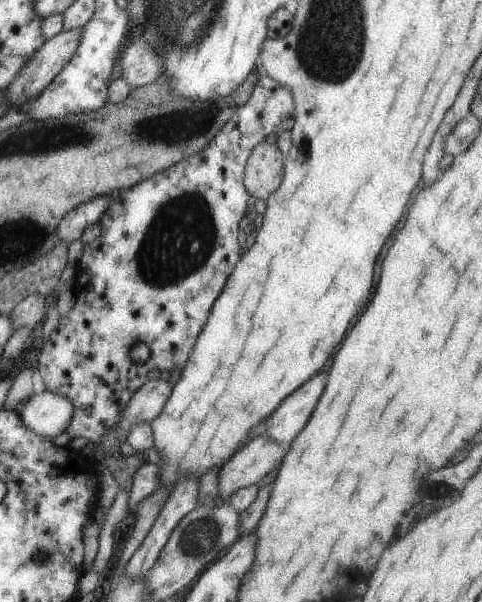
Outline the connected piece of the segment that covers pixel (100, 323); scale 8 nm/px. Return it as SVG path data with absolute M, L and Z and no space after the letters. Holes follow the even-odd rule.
M261 74L256 80L248 99L236 108L231 118L223 124L216 132L216 135L198 153L177 162L177 164L173 164L171 168L165 168L163 172L152 174L133 186L110 193L113 198L107 205L105 212L102 212L97 220L100 223L100 234L92 242L83 244L81 256L79 256L76 263L74 284L71 288L75 294L73 307L66 314L59 317L57 327L51 331L47 340L43 342L37 356L36 369L44 382L44 386L47 390L68 398L73 405L74 411L65 430L71 438L81 436L81 438L85 438L85 440L89 440L90 443L97 446L102 435L108 431L107 429L117 424L120 417L119 413L127 404L129 397L135 390L145 384L149 370L157 368L159 372L162 370L171 372L173 369L181 370L184 367L201 327L207 320L211 305L219 296L226 278L231 274L231 270L235 268L235 262L241 258L241 246L237 242L237 224L239 224L239 219L245 212L247 198L249 197L242 183L246 158L249 156L251 149L263 141L263 138L268 134L277 135L279 131L290 130L294 123L293 110L294 104L291 91L288 91L287 87L277 84L276 80L273 80L270 76ZM137 342L147 344L147 348L150 350L148 358L143 363L134 363L129 357L129 348Z

